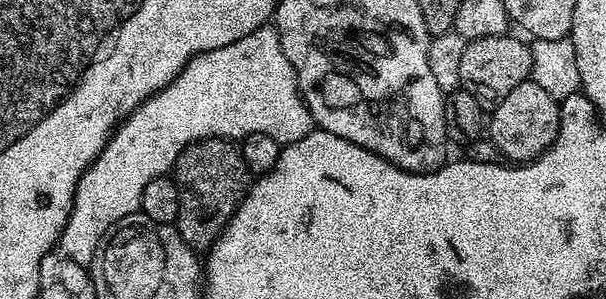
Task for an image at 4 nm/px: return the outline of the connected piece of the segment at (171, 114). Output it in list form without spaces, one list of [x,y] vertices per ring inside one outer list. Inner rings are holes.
[[[273,24],[262,25],[252,31],[252,35],[244,35],[244,39],[228,43],[228,47],[204,51],[192,58],[180,71],[180,75],[172,79],[172,83],[148,98],[115,129],[104,151],[100,151],[100,155],[78,180],[72,211],[57,248],[65,257],[72,259],[72,263],[89,267],[94,261],[98,244],[102,242],[102,236],[116,223],[120,223],[120,219],[141,210],[144,187],[148,187],[152,179],[167,176],[173,170],[178,156],[192,143],[202,141],[205,137],[225,137],[227,141],[238,143],[248,135],[268,135],[268,139],[276,139],[278,145],[285,147],[295,145],[313,133],[315,128],[314,117],[298,89],[296,71],[292,63],[288,63],[284,47],[280,47],[278,31]]]

